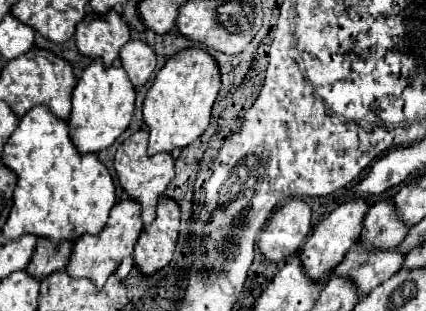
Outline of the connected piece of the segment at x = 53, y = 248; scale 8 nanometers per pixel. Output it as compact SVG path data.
M37 239L35 253L27 265L27 273L35 279L45 279L47 275L65 269L73 243L49 243L47 239Z

